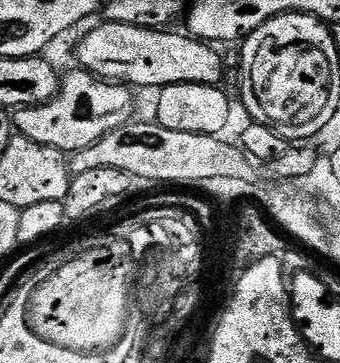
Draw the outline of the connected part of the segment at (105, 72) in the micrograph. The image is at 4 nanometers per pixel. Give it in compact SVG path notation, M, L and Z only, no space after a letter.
M104 22L88 38L84 38L84 42L80 42L76 60L85 71L94 73L100 80L133 86L135 89L161 90L170 84L221 85L222 56L214 49L217 47L189 34L181 36L174 31Z

